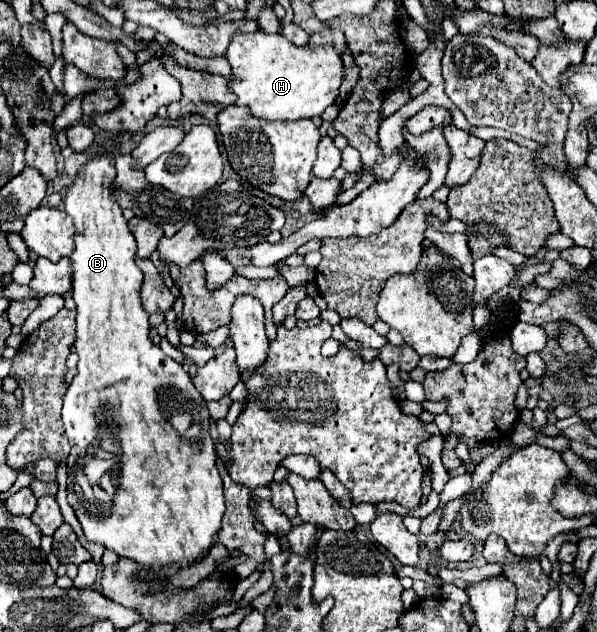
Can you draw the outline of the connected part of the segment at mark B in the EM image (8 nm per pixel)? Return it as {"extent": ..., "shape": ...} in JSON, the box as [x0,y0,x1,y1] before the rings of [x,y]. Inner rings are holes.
{"extent":[62,151,226,567],"shape":[[[104,151],[78,167],[78,175],[64,197],[64,211],[74,219],[76,227],[76,249],[70,261],[74,271],[72,299],[78,311],[78,337],[74,345],[80,357],[78,375],[70,383],[62,407],[64,429],[72,443],[68,457],[68,503],[88,541],[100,543],[118,557],[134,559],[146,567],[164,567],[172,563],[188,567],[204,557],[214,545],[214,535],[222,529],[222,515],[226,511],[222,477],[216,467],[210,415],[204,397],[196,391],[182,365],[150,341],[148,313],[140,301],[142,271],[134,263],[136,241],[122,215],[122,207],[114,199],[114,177],[112,151]],[[180,415],[190,417],[188,429],[178,429],[174,425],[174,419]],[[86,455],[94,459],[112,459],[112,467],[96,483],[110,495],[112,505],[104,505],[94,497],[94,485],[84,473]]]}

